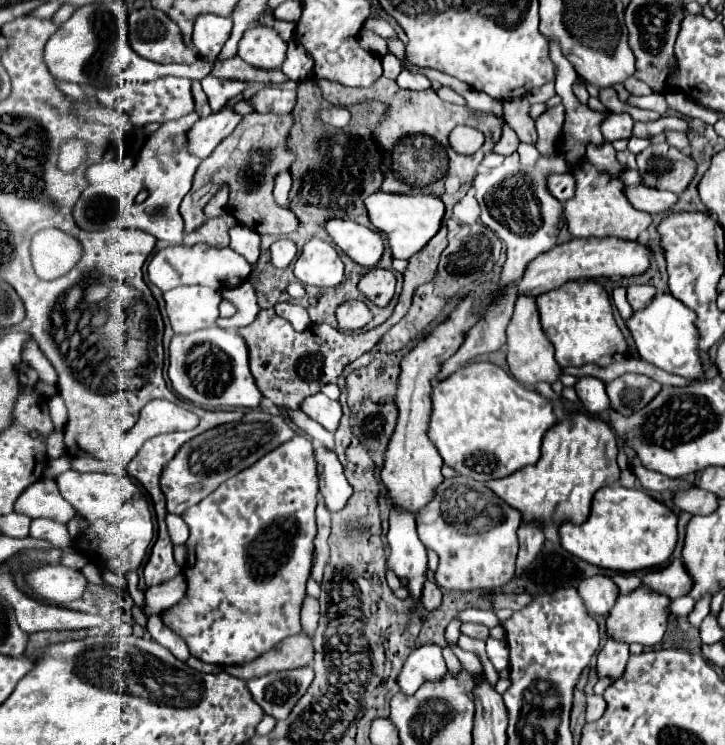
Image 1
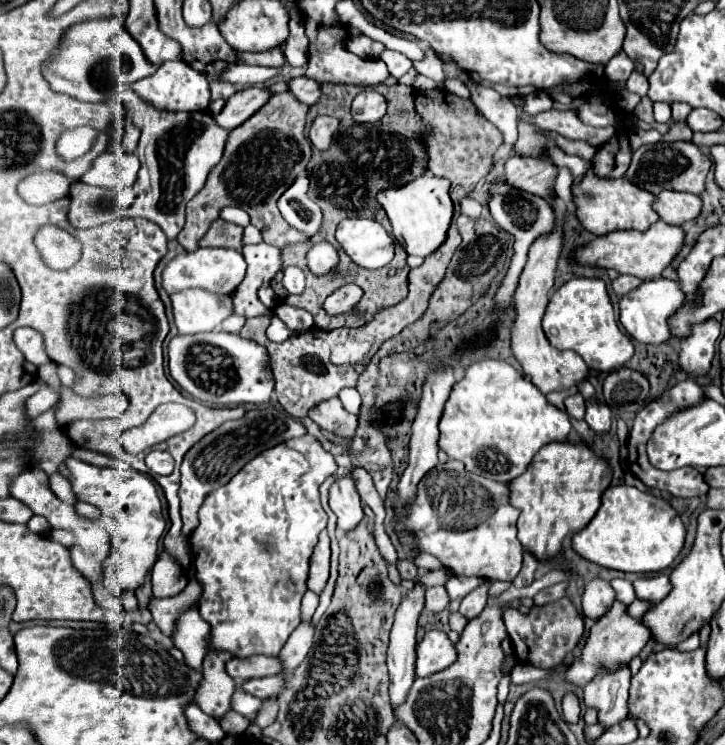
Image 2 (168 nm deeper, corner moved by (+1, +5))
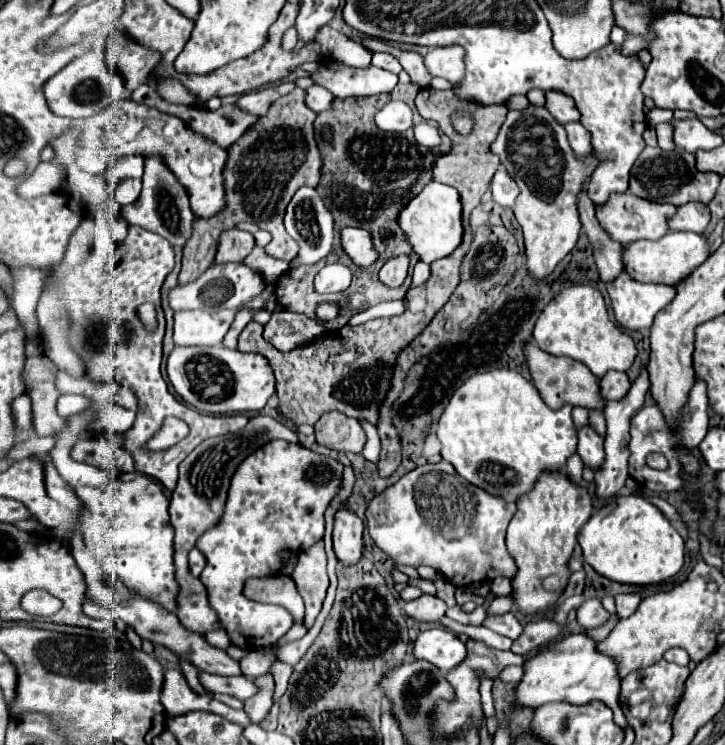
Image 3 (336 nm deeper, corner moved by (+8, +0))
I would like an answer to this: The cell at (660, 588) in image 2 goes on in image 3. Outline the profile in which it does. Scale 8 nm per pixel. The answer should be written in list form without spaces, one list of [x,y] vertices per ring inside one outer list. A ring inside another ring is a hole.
[[[618,594],[614,600],[616,600],[616,614],[620,618],[628,618],[630,614],[634,614],[634,610],[640,604],[640,596],[636,594]]]

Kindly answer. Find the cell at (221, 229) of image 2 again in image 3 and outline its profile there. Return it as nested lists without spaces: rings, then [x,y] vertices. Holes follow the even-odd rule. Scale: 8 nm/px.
[[[226,230],[222,234],[222,242],[218,246],[216,262],[218,264],[228,264],[228,262],[244,262],[244,258],[252,252],[254,248],[254,236],[250,232],[242,230]]]

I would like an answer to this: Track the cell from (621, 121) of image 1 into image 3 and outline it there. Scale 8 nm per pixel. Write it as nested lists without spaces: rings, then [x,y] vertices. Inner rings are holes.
[[[548,90],[546,92],[546,108],[550,110],[550,114],[554,114],[554,118],[562,124],[566,122],[576,122],[580,120],[578,116],[578,108],[576,108],[574,100],[558,90]]]

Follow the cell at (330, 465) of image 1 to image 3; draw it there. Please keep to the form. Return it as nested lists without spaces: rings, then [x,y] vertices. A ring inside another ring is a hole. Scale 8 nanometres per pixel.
[[[342,510],[336,514],[332,540],[334,540],[334,552],[342,568],[348,568],[360,562],[364,552],[362,530],[364,530],[364,524],[356,514],[348,510]]]

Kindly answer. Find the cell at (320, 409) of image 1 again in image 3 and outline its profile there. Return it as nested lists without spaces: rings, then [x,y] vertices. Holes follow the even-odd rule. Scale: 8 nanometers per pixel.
[[[338,412],[324,414],[318,420],[318,426],[314,426],[316,442],[336,450],[336,452],[362,452],[366,444],[366,434],[356,418],[348,418]]]

